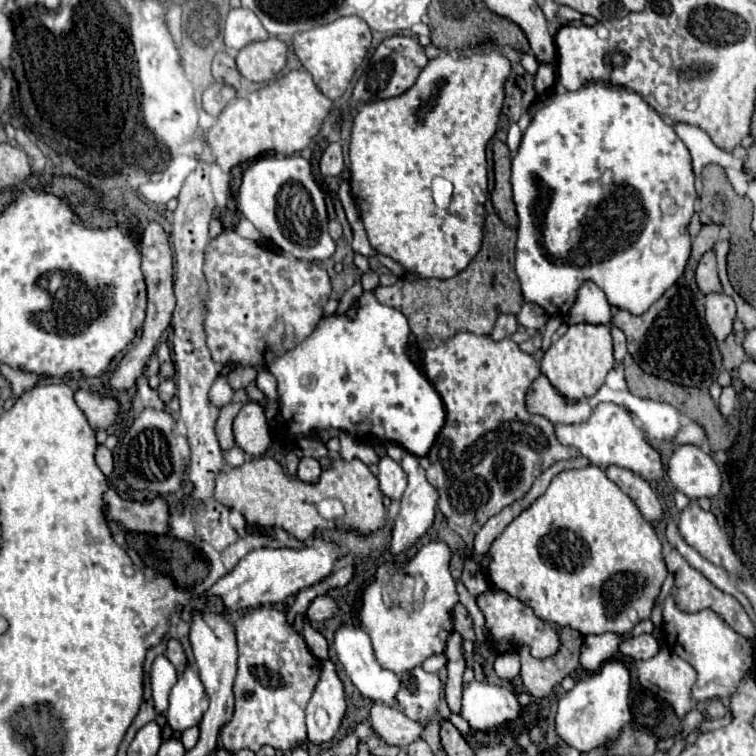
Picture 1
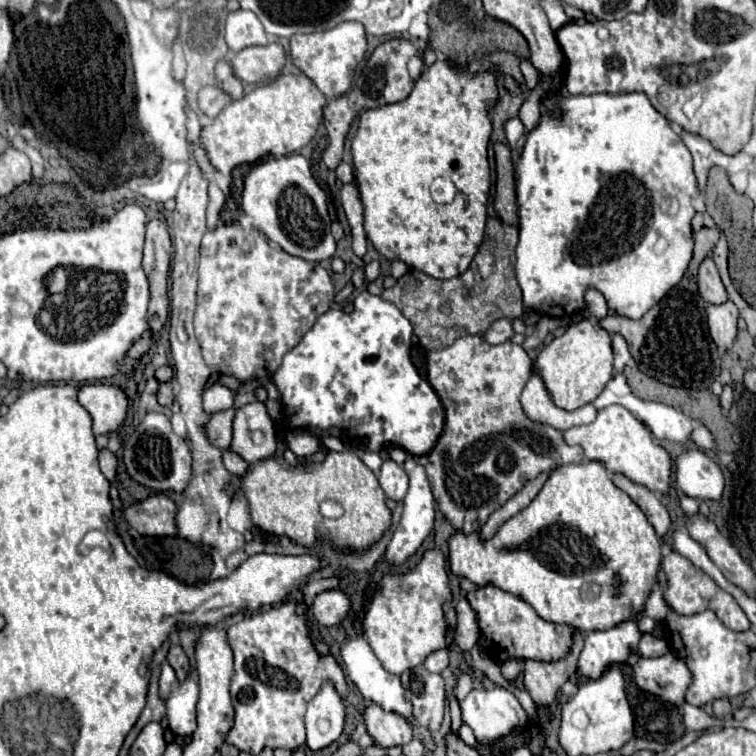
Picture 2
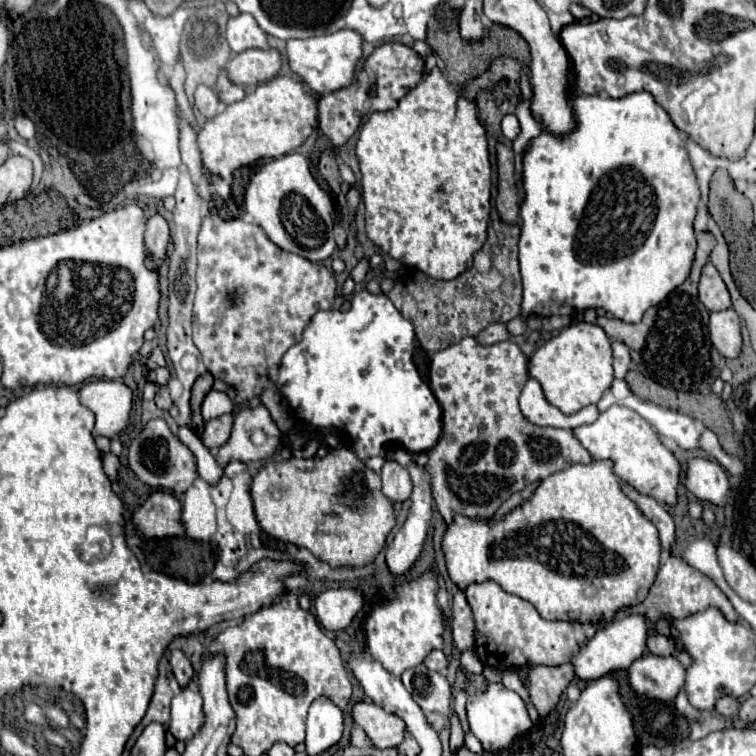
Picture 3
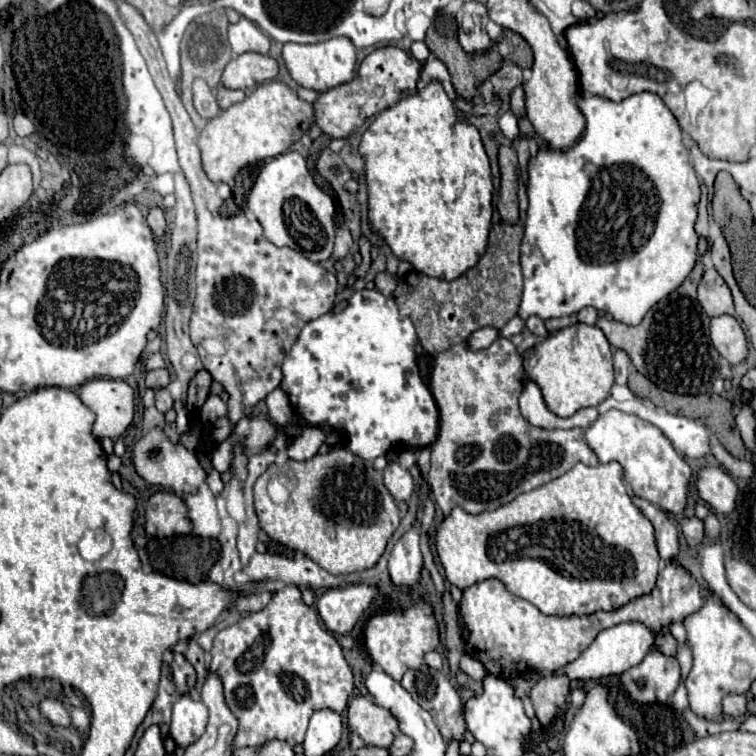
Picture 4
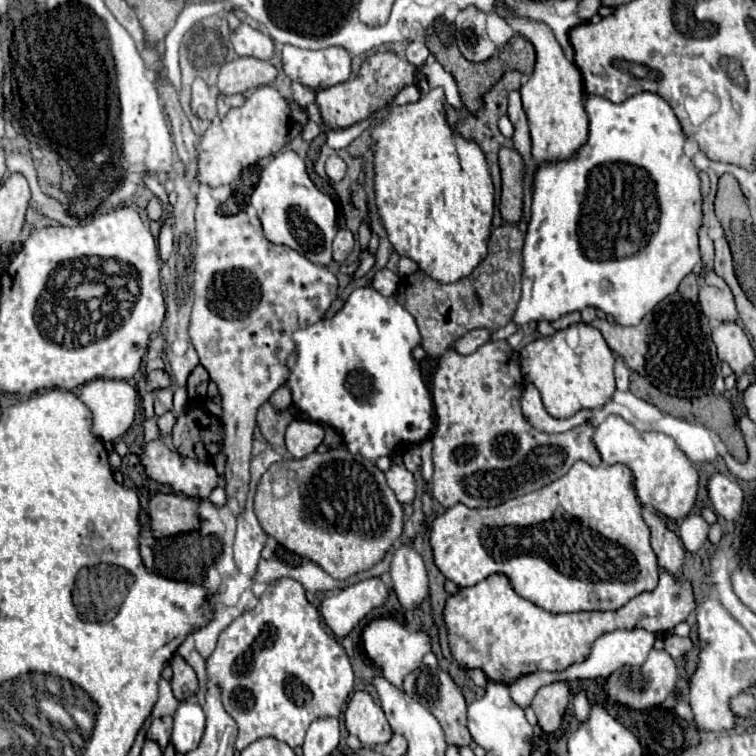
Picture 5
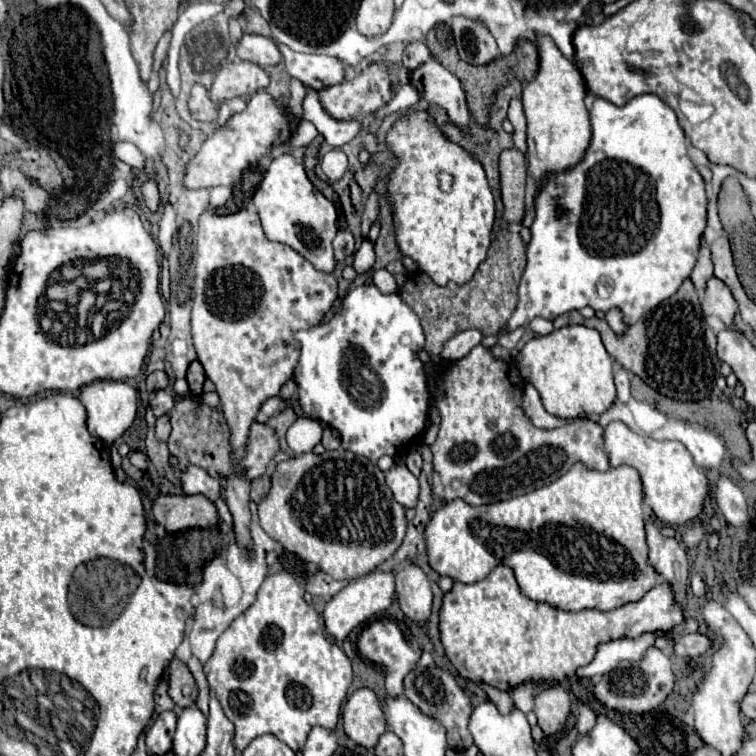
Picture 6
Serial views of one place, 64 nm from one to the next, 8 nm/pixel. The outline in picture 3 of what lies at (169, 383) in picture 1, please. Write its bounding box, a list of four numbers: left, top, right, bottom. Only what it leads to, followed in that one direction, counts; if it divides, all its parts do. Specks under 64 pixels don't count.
[154,386,172,410]

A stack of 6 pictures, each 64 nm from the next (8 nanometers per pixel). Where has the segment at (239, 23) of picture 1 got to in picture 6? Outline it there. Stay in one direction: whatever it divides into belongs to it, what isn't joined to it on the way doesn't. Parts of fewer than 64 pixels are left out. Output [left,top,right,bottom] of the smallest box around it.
[238,34,282,66]

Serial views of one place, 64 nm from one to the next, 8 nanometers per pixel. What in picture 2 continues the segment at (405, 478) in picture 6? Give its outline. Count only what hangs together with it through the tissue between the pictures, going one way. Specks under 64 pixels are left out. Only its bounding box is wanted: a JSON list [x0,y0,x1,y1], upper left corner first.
[378,460,408,502]

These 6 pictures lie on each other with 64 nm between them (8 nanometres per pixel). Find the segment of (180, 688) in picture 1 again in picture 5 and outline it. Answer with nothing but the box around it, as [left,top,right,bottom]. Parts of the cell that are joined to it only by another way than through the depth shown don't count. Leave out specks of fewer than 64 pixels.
[172,702,204,754]

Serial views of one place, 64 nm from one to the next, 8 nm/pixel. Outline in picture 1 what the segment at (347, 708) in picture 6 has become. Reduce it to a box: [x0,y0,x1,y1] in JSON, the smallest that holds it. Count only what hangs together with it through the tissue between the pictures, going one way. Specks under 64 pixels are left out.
[370,704,422,748]

